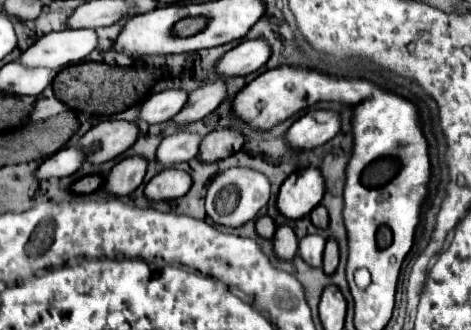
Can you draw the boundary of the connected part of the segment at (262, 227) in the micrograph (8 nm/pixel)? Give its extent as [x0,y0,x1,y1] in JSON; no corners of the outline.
[256,216,274,240]

